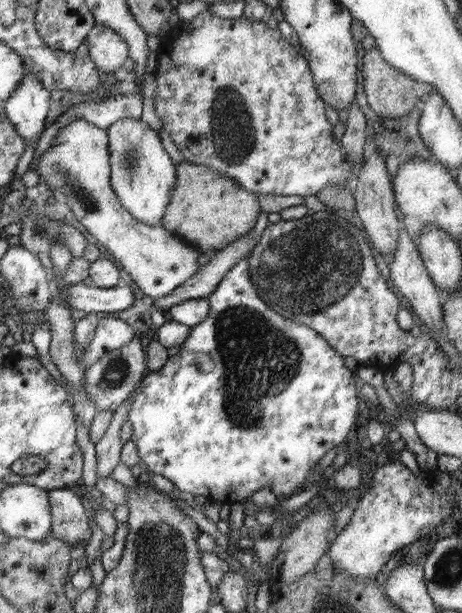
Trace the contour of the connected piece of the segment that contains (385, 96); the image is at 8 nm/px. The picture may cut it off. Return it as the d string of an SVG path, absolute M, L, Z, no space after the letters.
M378 48L366 51L364 60L362 60L361 77L363 78L363 88L369 107L384 119L401 118L410 114L412 108L416 106L416 102L420 100L420 96L434 90L434 86L431 84L418 82L417 79L410 78L409 75L402 74L400 70L390 66L382 58L381 51Z

